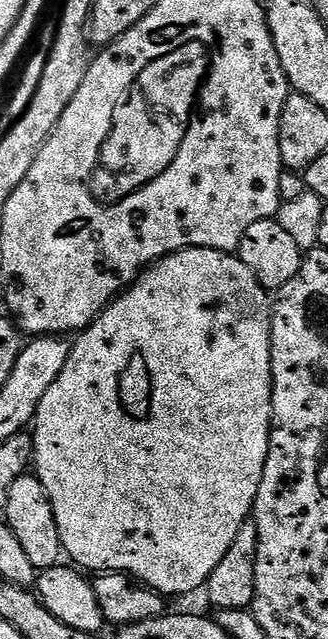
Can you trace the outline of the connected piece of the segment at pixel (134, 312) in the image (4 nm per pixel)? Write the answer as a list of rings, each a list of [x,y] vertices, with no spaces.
[[[189,248],[188,250],[178,250],[176,254],[170,254],[148,266],[139,279],[133,283],[128,290],[124,290],[114,302],[111,302],[103,309],[103,313],[82,331],[74,339],[69,360],[65,360],[65,368],[61,368],[61,376],[53,380],[53,388],[45,392],[41,404],[35,413],[33,423],[34,439],[34,459],[33,470],[41,480],[49,500],[53,504],[53,516],[57,516],[57,532],[61,532],[61,544],[64,555],[76,567],[87,572],[106,572],[115,570],[119,574],[126,574],[134,581],[148,586],[151,590],[156,590],[158,594],[170,596],[170,594],[191,594],[194,590],[202,591],[206,587],[209,576],[217,564],[225,557],[225,552],[229,552],[233,540],[237,540],[237,532],[252,517],[255,508],[255,497],[257,488],[261,488],[261,476],[265,472],[265,460],[269,456],[269,440],[271,439],[271,308],[273,302],[268,291],[255,279],[253,272],[245,268],[245,264],[234,254],[225,250],[210,250],[209,248]]]

